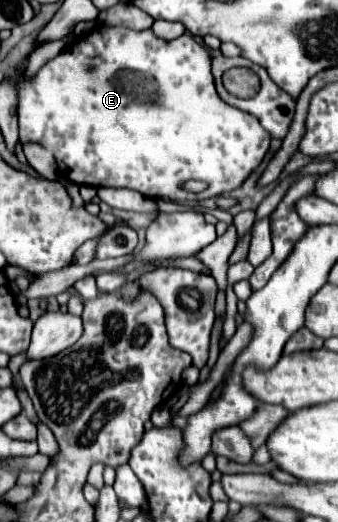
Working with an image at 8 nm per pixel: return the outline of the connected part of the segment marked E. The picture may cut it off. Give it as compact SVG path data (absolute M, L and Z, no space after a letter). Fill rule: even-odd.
M99 23L97 29L47 61L33 77L27 77L25 71L17 77L19 141L49 149L55 155L59 175L77 185L125 187L151 199L179 203L201 201L237 189L263 161L271 143L253 115L221 101L211 75L211 57L189 33L165 41L151 29L133 31ZM189 179L207 183L207 189L201 193L183 191L181 183Z

